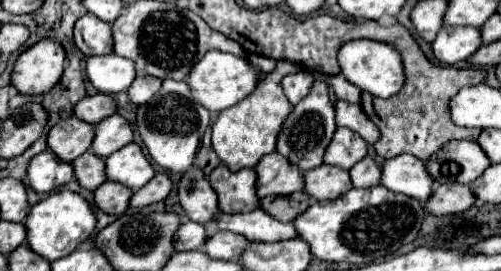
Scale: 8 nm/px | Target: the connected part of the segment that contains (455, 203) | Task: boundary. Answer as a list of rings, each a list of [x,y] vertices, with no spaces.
[[[447,183],[447,185],[439,185],[435,189],[435,193],[431,195],[431,199],[427,203],[427,211],[441,217],[441,215],[467,211],[475,203],[477,203],[477,199],[469,185]]]

